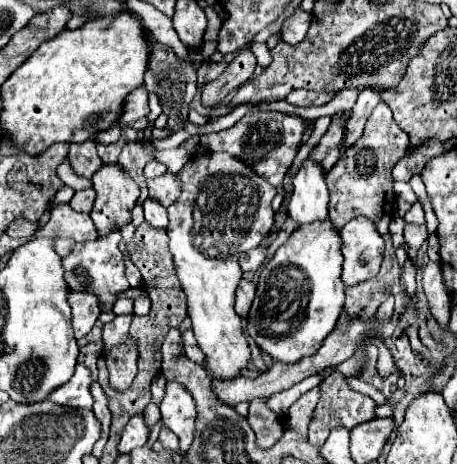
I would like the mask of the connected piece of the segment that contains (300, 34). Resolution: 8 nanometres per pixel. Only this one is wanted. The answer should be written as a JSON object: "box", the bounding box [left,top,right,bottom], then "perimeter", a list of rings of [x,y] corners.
{"box":[282,6,312,46],"perimeter":[[[300,6],[294,10],[294,14],[290,18],[284,20],[282,24],[282,40],[296,46],[302,42],[302,38],[308,34],[308,28],[310,28],[310,20],[312,20],[312,14],[304,12]]]}

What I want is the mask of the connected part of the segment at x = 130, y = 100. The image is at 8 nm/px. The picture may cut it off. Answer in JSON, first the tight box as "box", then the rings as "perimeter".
{"box":[118,88,150,126],"perimeter":[[[136,88],[132,90],[132,94],[128,94],[124,98],[124,106],[122,106],[122,114],[118,124],[120,126],[128,126],[130,122],[136,122],[144,116],[148,116],[150,108],[148,108],[148,92],[146,88]]]}

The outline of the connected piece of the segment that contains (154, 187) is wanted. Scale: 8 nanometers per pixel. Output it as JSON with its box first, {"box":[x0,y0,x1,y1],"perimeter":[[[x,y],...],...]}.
{"box":[148,172,180,206],"perimeter":[[[166,172],[160,178],[148,180],[148,198],[160,202],[162,206],[170,206],[172,198],[176,198],[176,194],[180,192],[180,182],[176,182],[176,174]]]}

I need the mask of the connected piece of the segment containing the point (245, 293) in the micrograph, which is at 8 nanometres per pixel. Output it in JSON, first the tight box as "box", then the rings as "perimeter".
{"box":[236,278,256,318],"perimeter":[[[244,278],[240,280],[240,284],[238,284],[238,288],[236,288],[236,312],[238,312],[240,318],[246,318],[246,316],[248,316],[250,304],[252,304],[252,300],[254,300],[254,290],[256,290],[254,282],[244,280]]]}

